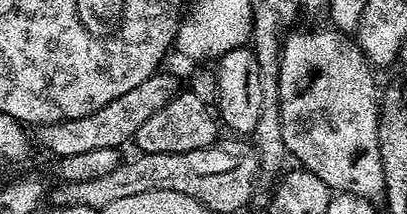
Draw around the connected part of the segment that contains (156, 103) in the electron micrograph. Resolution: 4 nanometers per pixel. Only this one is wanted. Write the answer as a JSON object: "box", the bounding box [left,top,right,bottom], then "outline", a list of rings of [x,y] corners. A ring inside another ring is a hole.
{"box":[34,71,181,159],"outline":[[[156,71],[152,77],[145,79],[145,83],[137,83],[137,87],[132,87],[130,91],[125,91],[125,95],[113,99],[113,103],[105,103],[105,107],[101,107],[101,111],[93,111],[93,115],[34,126],[34,144],[38,148],[40,145],[41,148],[48,149],[55,157],[70,159],[76,159],[87,151],[123,147],[126,141],[128,144],[134,138],[137,127],[141,127],[141,123],[145,123],[149,115],[161,111],[161,107],[165,107],[165,103],[169,103],[181,91],[178,79],[171,73],[163,72]]]}

